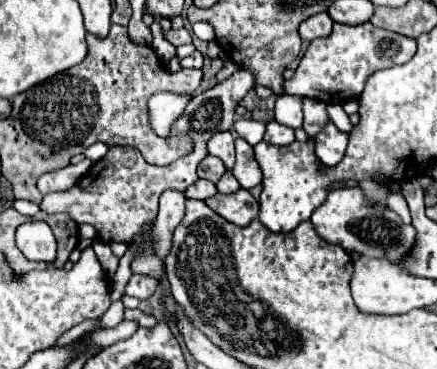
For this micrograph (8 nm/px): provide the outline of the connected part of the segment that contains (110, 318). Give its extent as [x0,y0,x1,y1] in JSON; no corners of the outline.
[100,299,124,327]

